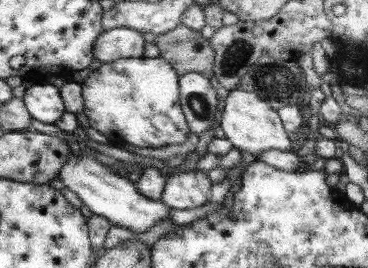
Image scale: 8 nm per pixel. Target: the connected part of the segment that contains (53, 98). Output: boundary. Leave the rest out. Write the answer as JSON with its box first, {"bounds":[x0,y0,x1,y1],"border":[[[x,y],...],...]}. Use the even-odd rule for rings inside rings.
{"bounds":[22,83,66,125],"border":[[[33,83],[25,88],[22,98],[31,118],[44,124],[54,125],[66,110],[59,88],[50,83]]]}

